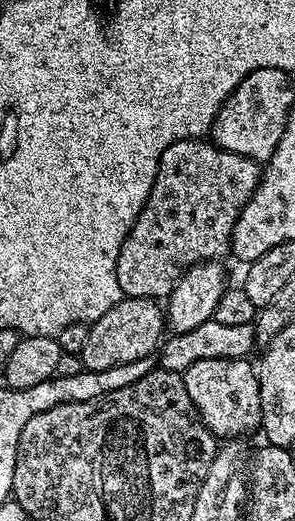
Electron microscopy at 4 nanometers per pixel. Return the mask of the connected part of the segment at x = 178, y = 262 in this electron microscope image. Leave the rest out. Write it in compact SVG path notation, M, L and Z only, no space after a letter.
M206 138L186 139L169 145L159 158L153 189L141 213L131 224L117 257L117 281L124 296L128 299L166 300L182 275L196 263L222 260L222 255L226 256L231 250L233 225L257 189L260 174L260 164L254 159L229 153Z

